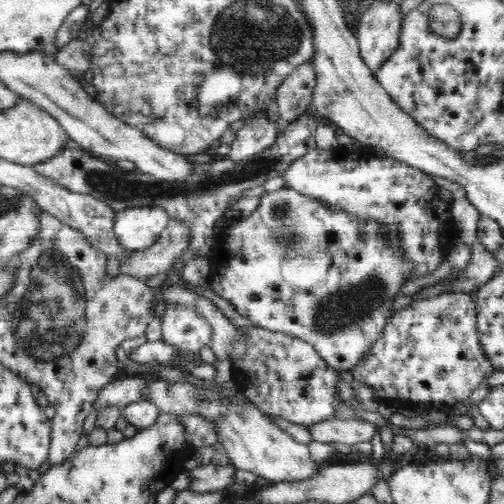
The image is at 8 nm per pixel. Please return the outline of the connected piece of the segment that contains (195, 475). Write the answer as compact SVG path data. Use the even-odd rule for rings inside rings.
M206 464L206 466L198 466L194 470L187 471L190 475L190 484L187 489L192 492L223 492L234 484L234 473L236 468L232 465L214 466L214 464Z

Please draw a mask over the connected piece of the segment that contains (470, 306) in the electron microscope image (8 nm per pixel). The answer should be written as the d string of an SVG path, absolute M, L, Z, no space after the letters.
M444 292L438 296L432 296L426 300L413 301L407 307L403 307L400 310L394 312L394 314L388 319L388 322L384 325L383 331L376 337L376 340L371 344L371 349L367 352L367 357L361 358L356 366L352 367L351 374L354 379L364 382L366 386L369 386L376 391L379 396L386 396L386 401L391 399L401 399L416 402L440 402L443 404L452 404L453 406L458 402L464 402L470 398L472 391L478 388L484 378L488 378L494 367L492 363L488 361L488 357L484 355L482 347L480 347L480 339L478 334L478 327L476 327L477 312L476 304L474 300L470 300L469 295L466 292Z

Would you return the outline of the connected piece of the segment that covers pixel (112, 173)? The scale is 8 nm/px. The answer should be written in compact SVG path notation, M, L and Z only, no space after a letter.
M305 112L302 116L293 123L290 122L282 126L282 132L277 136L277 139L264 150L240 160L240 162L234 162L229 158L223 159L221 157L214 158L207 167L199 169L199 172L190 174L190 178L184 181L168 182L165 180L158 180L150 174L138 171L124 170L116 166L111 161L103 158L97 158L90 154L86 150L77 149L64 149L60 150L56 156L44 160L44 162L38 162L32 164L32 167L36 169L42 176L52 179L54 182L65 186L68 190L79 192L82 194L89 194L93 198L102 200L105 204L108 204L116 212L126 210L134 207L160 207L164 209L170 219L176 219L180 221L186 221L190 225L190 242L186 254L189 250L195 250L195 254L200 257L210 257L215 251L215 239L216 236L213 233L213 226L216 224L219 218L223 216L225 209L237 198L241 197L244 190L248 188L254 188L258 185L263 185L264 182L270 180L270 178L276 178L276 176L282 176L284 170L301 156L308 154L308 151L317 148L315 132L318 123L314 121L314 114Z

